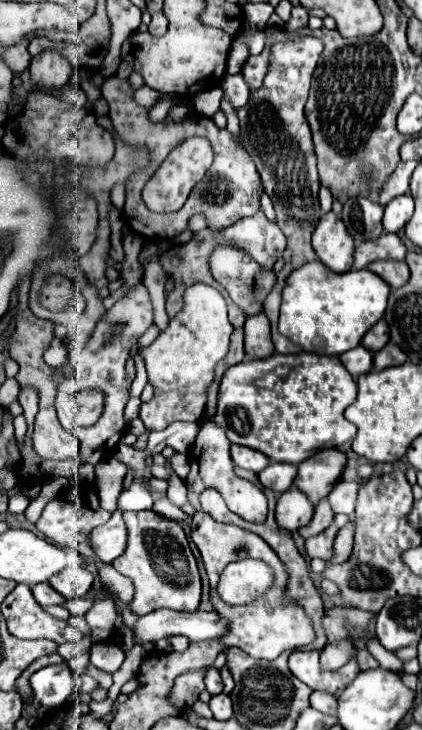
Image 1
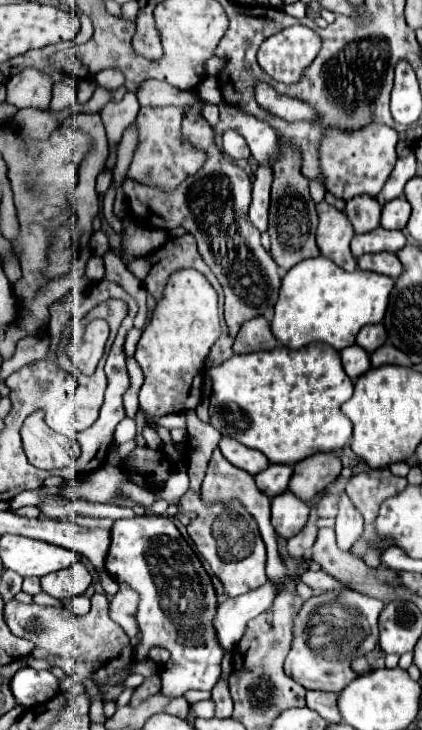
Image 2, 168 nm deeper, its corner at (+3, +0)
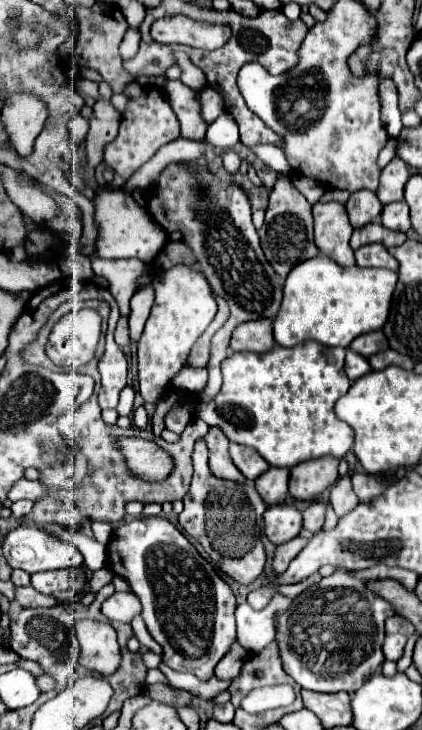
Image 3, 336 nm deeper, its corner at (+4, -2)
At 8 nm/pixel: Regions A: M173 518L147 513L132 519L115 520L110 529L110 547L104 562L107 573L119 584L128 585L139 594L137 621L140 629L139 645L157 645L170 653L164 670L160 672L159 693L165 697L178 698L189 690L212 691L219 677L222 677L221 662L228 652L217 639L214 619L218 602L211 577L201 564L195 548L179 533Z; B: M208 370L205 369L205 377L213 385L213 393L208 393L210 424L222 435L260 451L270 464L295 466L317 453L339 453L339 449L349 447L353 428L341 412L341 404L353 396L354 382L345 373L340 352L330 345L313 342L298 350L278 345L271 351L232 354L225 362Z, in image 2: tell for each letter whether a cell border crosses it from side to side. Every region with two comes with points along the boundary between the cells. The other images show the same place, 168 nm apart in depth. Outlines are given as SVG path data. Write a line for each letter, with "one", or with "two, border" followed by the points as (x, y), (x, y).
A: one
B: one

